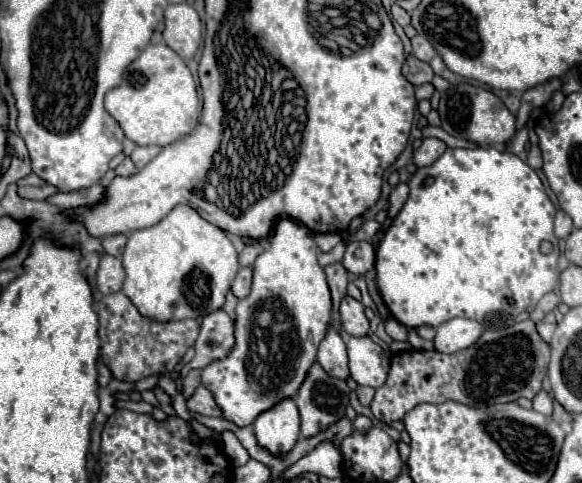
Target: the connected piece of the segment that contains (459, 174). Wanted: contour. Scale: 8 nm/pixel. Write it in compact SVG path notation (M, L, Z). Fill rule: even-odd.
M476 147L476 149L446 149L444 155L440 155L440 159L436 159L436 163L432 163L432 167L420 167L416 169L416 173L408 179L408 187L410 187L410 197L404 203L402 211L394 217L392 225L388 227L388 231L384 233L378 251L376 251L376 283L378 289L382 293L384 303L388 305L392 317L396 321L400 321L406 327L420 327L420 325L430 325L430 327L438 327L444 321L450 321L454 317L466 317L466 319L476 319L482 321L488 313L496 313L496 311L506 311L510 315L518 315L522 311L526 311L528 307L534 307L546 293L550 293L556 283L558 283L558 239L554 237L552 231L552 223L554 223L554 205L548 199L544 185L540 181L540 177L536 175L536 171L532 167L528 167L520 157L516 157L514 153L502 151L498 147ZM432 175L434 183L424 187L422 179Z

